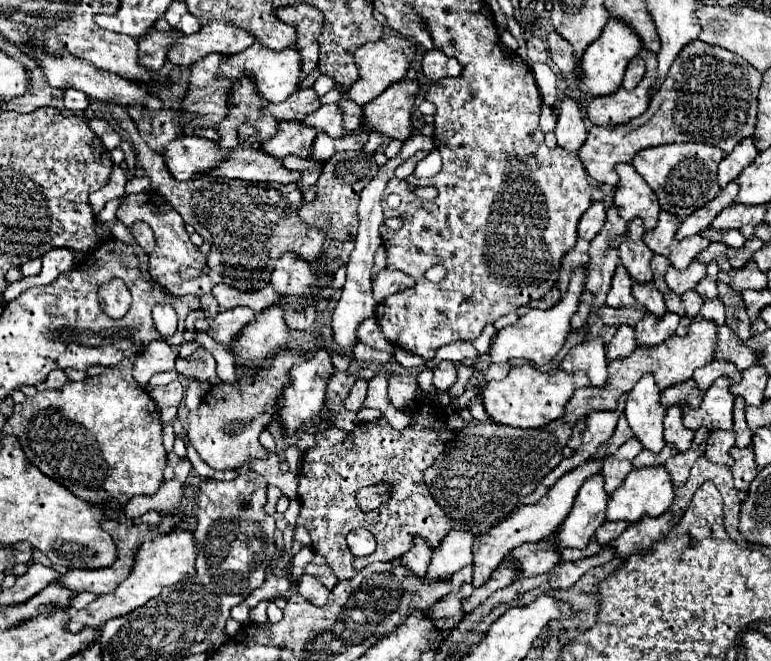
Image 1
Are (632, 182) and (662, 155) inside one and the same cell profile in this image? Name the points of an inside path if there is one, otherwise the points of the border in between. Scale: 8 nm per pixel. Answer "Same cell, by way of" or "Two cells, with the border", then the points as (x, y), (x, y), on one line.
Two cells, with the border (632, 163), (635, 170), (637, 170), (643, 177), (643, 180), (651, 186), (653, 192), (657, 195), (662, 210)

